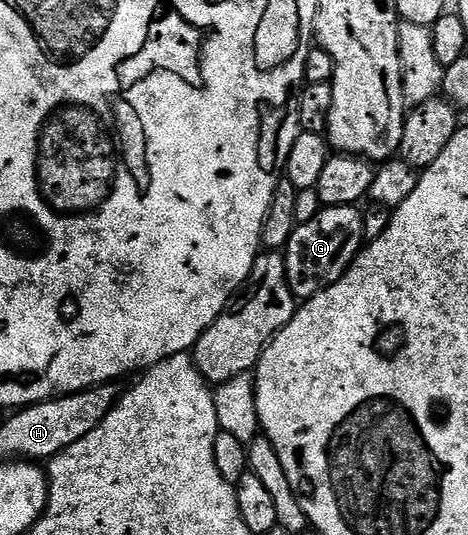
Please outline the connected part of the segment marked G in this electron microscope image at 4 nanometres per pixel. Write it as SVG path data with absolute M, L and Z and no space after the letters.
M355 206L351 207L324 207L314 217L314 221L306 221L292 228L292 236L288 239L287 247L283 248L284 276L288 288L297 300L303 301L314 297L331 283L337 283L348 270L348 266L355 261L365 246L363 237L363 214Z

